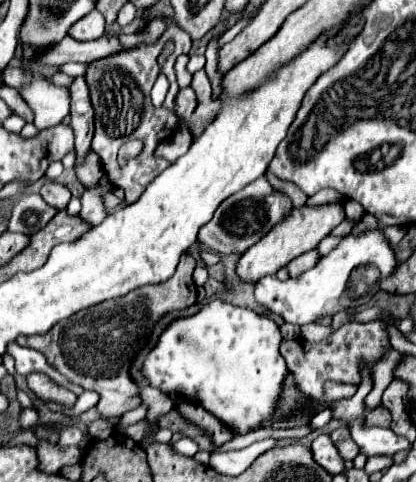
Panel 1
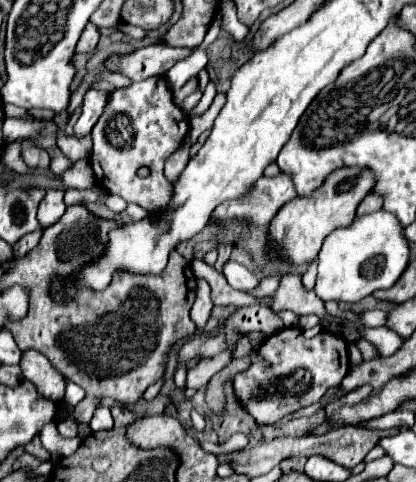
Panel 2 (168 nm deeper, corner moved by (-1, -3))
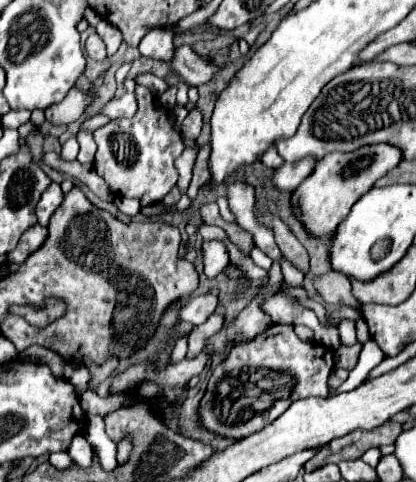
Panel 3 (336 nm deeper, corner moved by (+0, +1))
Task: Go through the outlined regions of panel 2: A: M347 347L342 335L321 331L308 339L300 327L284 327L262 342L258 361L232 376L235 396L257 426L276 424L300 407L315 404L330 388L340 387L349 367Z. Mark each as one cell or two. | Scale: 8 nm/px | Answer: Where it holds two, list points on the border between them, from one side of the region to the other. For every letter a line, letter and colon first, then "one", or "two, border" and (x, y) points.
A: one

